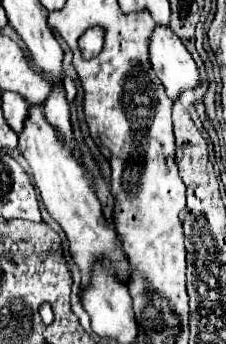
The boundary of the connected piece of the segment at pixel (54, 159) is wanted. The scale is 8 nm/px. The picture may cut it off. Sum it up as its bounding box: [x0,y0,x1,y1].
[18,103,130,287]

